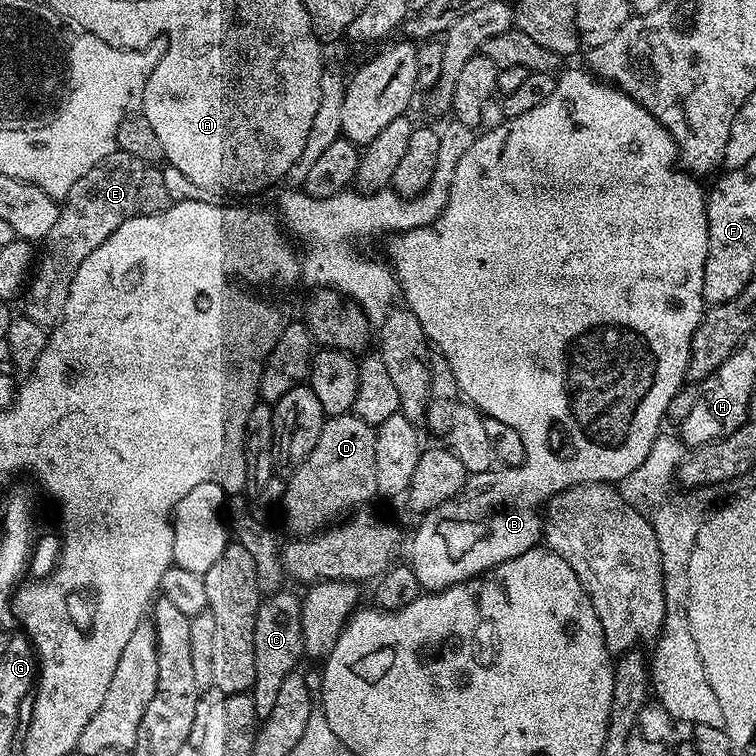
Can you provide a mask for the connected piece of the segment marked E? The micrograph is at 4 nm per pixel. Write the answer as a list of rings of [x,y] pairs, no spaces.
[[[116,149],[98,162],[89,173],[78,178],[78,181],[74,182],[74,186],[70,186],[70,190],[62,197],[58,222],[54,222],[50,234],[46,234],[39,245],[38,259],[35,261],[30,283],[22,292],[23,315],[29,316],[34,322],[45,326],[55,326],[59,322],[60,315],[66,310],[70,282],[74,282],[74,274],[78,274],[78,266],[82,266],[83,260],[88,255],[94,254],[94,250],[98,250],[98,246],[102,246],[102,242],[106,242],[106,238],[110,238],[110,234],[114,234],[114,230],[118,230],[118,226],[122,226],[122,222],[126,222],[132,216],[141,215],[137,205],[137,193],[140,190],[139,184],[145,170],[145,161]]]

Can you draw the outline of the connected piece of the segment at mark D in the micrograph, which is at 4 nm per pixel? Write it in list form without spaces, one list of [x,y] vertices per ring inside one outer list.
[[[349,414],[325,419],[322,434],[318,434],[318,446],[310,450],[308,457],[286,480],[282,513],[296,531],[293,533],[311,534],[323,529],[341,514],[367,505],[364,503],[377,495],[375,441],[376,428],[361,416]]]

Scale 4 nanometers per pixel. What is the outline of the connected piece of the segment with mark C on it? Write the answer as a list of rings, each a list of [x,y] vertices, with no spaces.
[[[272,590],[261,599],[254,618],[254,658],[256,659],[256,677],[250,689],[256,715],[265,718],[278,702],[278,690],[282,687],[288,673],[295,671],[296,659],[305,655],[302,638],[301,597],[292,592]]]

